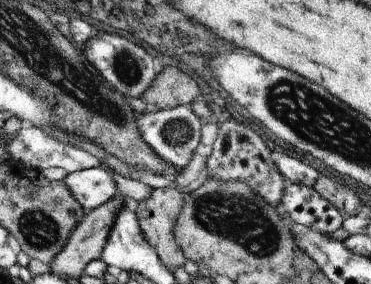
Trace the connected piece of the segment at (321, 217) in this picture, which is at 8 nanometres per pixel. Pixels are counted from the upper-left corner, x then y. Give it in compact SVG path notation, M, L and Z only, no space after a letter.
M286 182L282 209L298 225L314 228L318 232L334 232L342 226L344 217L331 203L322 198L312 186Z

